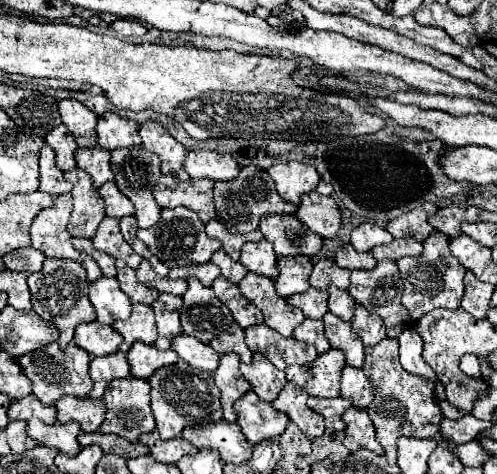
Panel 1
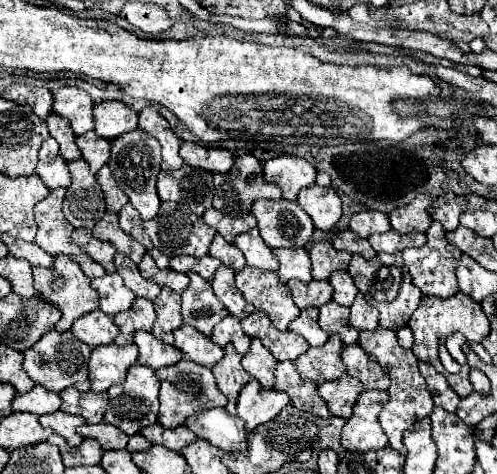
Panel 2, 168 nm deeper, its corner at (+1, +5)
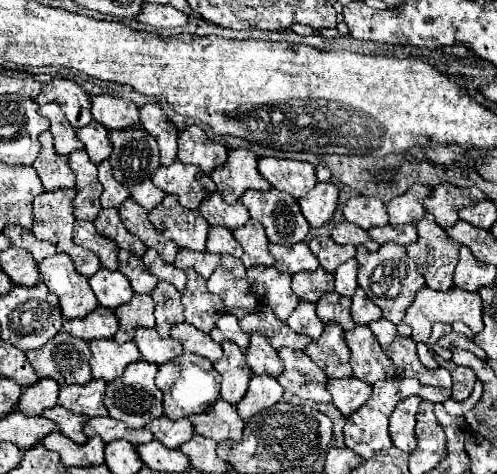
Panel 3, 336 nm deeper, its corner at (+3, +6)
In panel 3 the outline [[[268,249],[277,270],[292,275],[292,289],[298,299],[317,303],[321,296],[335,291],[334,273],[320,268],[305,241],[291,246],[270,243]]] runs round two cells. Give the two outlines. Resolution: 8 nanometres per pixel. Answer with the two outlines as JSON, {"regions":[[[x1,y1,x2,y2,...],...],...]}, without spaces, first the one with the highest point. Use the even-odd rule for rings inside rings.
{"regions":[[[305,241,291,246,270,243,268,249,275,259,275,267,280,272,295,275,297,272,313,271,320,267,319,260]],[[318,267,313,271,302,271,292,275,292,289,298,299,317,303,321,296,334,292,334,273]]]}

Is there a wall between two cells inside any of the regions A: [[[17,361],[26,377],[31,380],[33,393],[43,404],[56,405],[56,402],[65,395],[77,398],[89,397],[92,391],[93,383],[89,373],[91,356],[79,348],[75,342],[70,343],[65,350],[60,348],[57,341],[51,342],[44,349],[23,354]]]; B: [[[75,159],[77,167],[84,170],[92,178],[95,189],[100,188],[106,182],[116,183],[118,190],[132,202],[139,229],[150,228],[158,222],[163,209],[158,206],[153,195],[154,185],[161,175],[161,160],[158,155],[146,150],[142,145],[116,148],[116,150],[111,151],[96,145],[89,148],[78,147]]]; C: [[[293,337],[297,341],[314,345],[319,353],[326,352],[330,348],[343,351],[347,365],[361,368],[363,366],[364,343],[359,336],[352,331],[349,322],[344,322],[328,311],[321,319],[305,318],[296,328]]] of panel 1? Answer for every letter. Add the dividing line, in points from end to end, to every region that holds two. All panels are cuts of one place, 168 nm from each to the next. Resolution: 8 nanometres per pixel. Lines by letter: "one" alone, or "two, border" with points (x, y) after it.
A: one
B: two, border (111, 151), (109, 163), (113, 180)
C: two, border (321, 319), (323, 332), (331, 347)

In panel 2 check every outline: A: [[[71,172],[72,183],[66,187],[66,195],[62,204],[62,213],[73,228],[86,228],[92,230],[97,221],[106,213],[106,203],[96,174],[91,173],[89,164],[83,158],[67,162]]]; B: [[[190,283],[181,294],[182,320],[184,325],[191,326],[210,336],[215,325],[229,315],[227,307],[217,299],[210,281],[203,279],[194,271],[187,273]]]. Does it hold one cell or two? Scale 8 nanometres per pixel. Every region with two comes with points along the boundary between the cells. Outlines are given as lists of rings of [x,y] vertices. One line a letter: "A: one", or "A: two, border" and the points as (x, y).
A: one
B: one

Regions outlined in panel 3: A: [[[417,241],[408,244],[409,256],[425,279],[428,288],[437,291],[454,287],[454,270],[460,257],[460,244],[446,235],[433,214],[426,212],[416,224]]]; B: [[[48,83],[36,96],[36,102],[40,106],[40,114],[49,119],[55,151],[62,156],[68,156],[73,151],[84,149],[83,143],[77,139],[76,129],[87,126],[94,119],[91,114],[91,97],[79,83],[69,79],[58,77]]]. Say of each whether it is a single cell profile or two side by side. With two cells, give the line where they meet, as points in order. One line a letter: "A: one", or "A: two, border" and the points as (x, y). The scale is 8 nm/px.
A: one
B: two, border (40, 106), (47, 102), (54, 102), (75, 129)

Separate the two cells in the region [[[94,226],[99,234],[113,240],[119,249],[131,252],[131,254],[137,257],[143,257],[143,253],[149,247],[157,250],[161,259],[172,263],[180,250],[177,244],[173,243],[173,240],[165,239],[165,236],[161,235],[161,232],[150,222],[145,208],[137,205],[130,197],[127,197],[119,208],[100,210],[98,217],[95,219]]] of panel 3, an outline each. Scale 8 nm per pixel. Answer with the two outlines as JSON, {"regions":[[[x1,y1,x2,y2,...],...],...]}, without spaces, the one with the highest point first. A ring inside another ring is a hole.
{"regions":[[[127,197,119,206,118,214,128,232,135,234,147,247,157,250,161,259,169,263,175,261,179,247,173,243,173,240,165,239,165,236,162,236,161,232,154,227,145,208]],[[118,208,100,210,94,226,99,234,113,240,119,249,131,252,137,257,143,257,148,248,140,238,128,232,118,214]]]}

